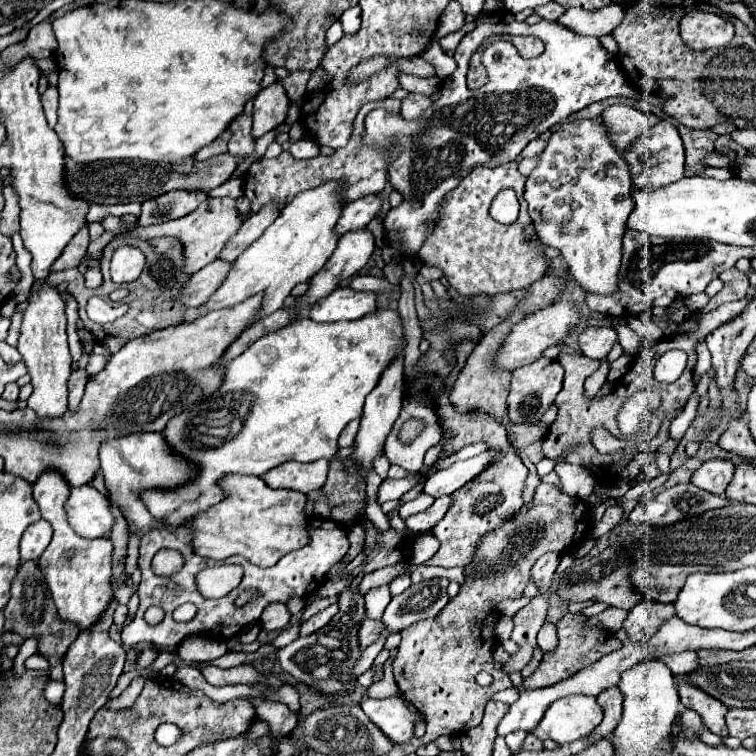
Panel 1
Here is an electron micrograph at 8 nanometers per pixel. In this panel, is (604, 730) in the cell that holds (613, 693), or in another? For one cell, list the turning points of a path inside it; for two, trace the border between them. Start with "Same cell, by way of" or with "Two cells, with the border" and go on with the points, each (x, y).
Same cell, by way of (610, 712)

